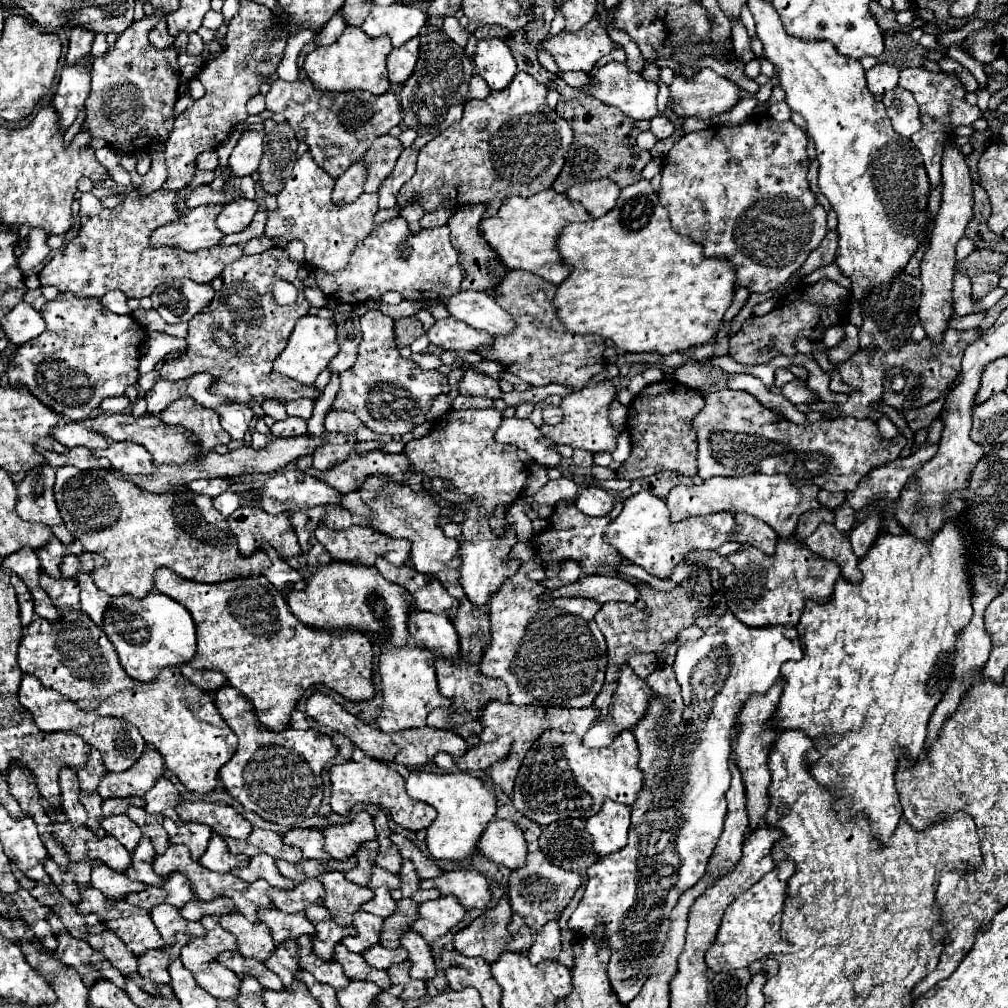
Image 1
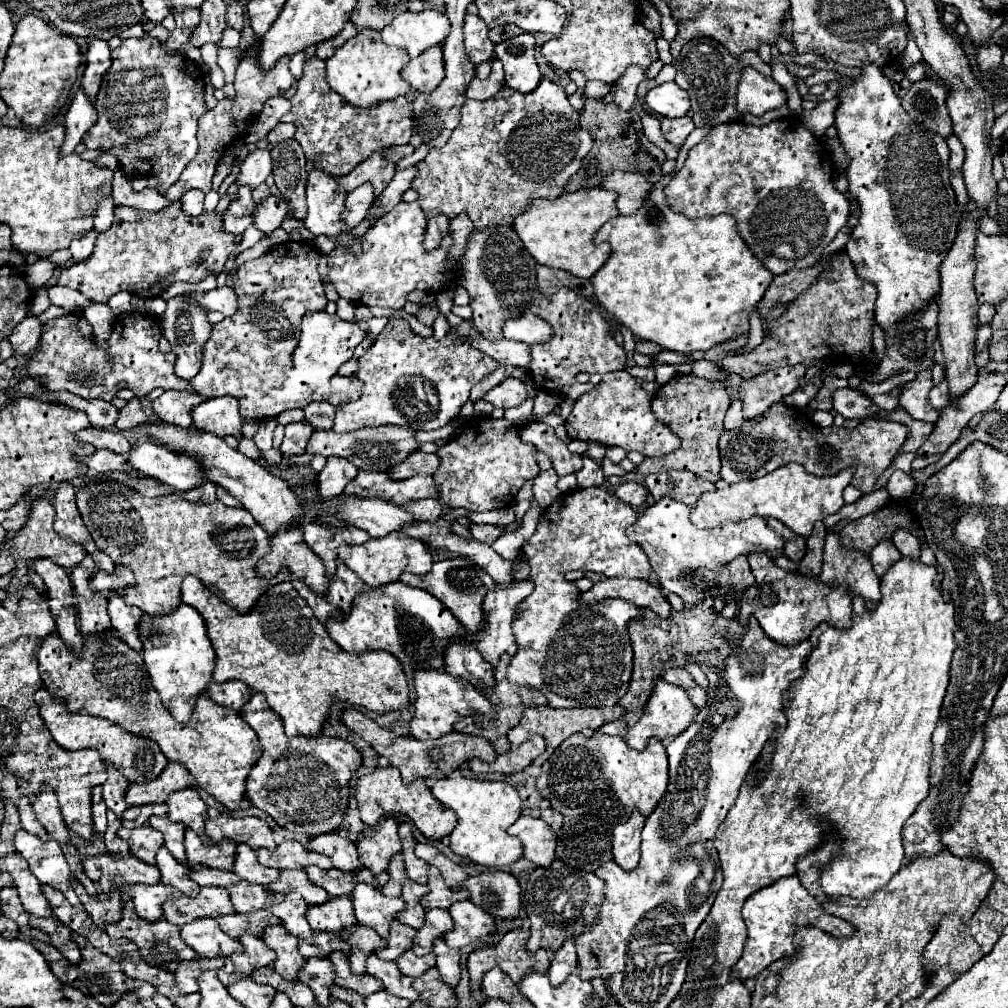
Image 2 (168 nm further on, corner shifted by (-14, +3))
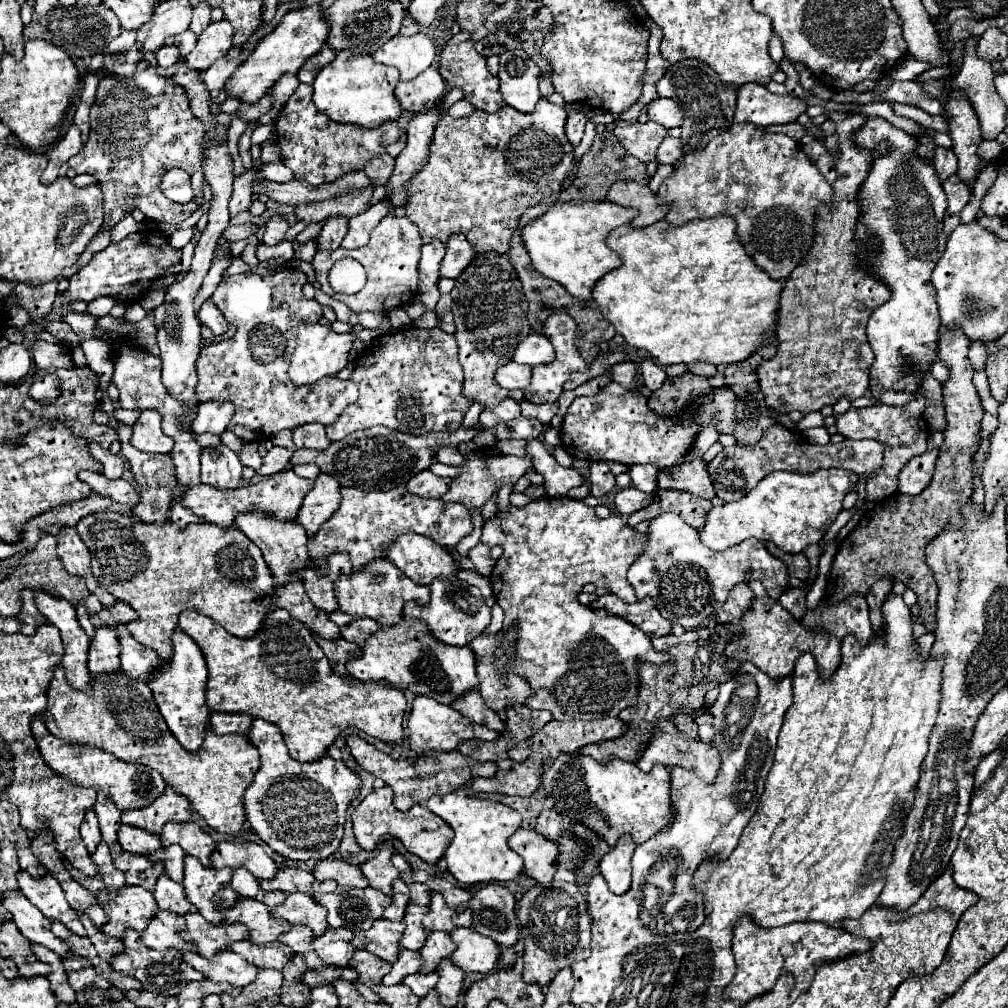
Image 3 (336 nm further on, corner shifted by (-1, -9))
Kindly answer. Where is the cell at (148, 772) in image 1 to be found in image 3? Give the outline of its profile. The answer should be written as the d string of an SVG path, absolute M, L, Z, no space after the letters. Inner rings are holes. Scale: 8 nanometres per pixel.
M166 786L166 790L150 806L122 812L122 822L158 834L162 830L162 824L166 824L166 820L178 820L178 822L188 820L190 818L188 808L190 802L178 792L174 792L172 786Z

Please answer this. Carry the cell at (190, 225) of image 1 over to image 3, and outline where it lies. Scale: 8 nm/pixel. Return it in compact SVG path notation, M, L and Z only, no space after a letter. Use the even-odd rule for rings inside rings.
M242 224L242 226L228 226L224 232L222 232L222 238L226 242L234 242L234 240L244 240L248 238L252 232L256 230L254 224Z

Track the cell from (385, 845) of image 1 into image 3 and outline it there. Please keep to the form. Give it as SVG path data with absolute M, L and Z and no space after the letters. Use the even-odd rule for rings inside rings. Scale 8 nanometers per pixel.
M408 882L408 888L410 888L410 902L422 904L422 906L430 904L430 888L426 888L426 884Z

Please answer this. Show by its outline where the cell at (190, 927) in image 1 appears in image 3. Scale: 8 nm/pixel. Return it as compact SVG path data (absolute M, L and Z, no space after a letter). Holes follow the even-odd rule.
M220 950L212 958L204 958L196 952L182 952L182 960L190 964L194 970L206 974L206 978L214 982L230 982L232 986L246 986L250 980L256 976L256 966L248 964L242 956L230 952L230 950Z

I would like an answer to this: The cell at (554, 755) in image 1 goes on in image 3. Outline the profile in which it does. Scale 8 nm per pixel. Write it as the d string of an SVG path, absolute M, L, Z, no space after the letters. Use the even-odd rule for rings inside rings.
M578 752L560 754L552 762L552 766L542 772L540 784L544 794L554 798L554 810L558 810L562 816L568 816L570 822L574 824L584 824L608 846L614 846L618 836L622 834L630 834L636 844L642 844L642 840L654 836L658 828L670 824L670 780L668 780L668 768L662 764L654 764L650 772L642 772L632 762L624 762L616 756L612 756L606 762L598 762L592 756L582 756Z

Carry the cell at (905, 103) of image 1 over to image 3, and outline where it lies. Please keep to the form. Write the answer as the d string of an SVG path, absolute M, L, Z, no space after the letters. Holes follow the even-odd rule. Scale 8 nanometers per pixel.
M942 146L934 148L934 168L936 168L940 180L946 180L946 176L956 174L956 168L958 168L956 162L958 160L950 148L942 148Z

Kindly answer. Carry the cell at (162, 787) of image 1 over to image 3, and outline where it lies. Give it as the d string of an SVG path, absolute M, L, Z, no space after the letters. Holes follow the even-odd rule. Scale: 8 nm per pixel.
M166 822L160 832L162 846L180 844L182 850L202 864L210 866L210 852L216 848L214 840L196 822Z

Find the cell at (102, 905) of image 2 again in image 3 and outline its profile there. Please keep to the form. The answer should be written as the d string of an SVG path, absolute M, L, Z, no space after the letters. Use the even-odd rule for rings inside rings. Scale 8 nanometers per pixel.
M80 916L80 922L84 924L84 928L88 932L88 938L92 940L92 944L94 944L94 948L96 948L96 952L98 952L98 956L102 960L110 960L114 954L118 954L118 952L124 950L124 946L122 946L120 940L106 938L86 916Z

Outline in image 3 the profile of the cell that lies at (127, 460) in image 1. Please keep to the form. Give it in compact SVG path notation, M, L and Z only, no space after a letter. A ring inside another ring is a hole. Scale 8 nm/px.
M288 468L284 472L278 472L274 476L268 476L268 478L260 480L258 484L248 484L244 488L234 488L230 492L218 492L218 488L210 488L208 484L196 484L196 486L186 488L180 494L180 504L184 508L194 510L194 514L204 518L206 522L214 522L222 528L224 526L232 528L234 518L238 516L238 512L246 512L250 508L262 508L262 510L272 512L278 520L288 520L288 518L296 518L296 514L300 510L300 504L302 504L302 498L312 488L312 484L314 484L314 480L300 478L300 476L294 474L292 468Z

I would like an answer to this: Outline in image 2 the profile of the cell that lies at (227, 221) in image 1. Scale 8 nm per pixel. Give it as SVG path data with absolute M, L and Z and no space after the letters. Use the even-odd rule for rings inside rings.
M269 196L267 200L263 200L257 210L255 210L255 226L269 234L273 230L277 230L283 220L289 216L289 204L287 200L283 200L281 196Z

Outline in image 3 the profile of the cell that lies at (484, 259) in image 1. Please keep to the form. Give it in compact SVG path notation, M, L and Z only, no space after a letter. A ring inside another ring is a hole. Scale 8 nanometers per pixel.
M484 252L464 268L462 276L456 278L452 290L452 314L456 324L458 340L458 362L464 368L464 394L484 406L494 406L508 396L508 390L494 384L494 368L512 360L512 352L522 336L530 334L530 324L526 318L528 304L522 292L522 284L508 254Z

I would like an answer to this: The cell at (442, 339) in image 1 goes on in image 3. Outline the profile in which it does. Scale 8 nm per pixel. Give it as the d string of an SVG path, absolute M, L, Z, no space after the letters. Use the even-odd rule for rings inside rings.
M508 362L508 364L504 364L504 366L500 366L496 370L498 386L508 388L508 390L516 390L516 388L524 390L530 384L530 376L532 376L532 368L530 366L514 364L514 362Z

